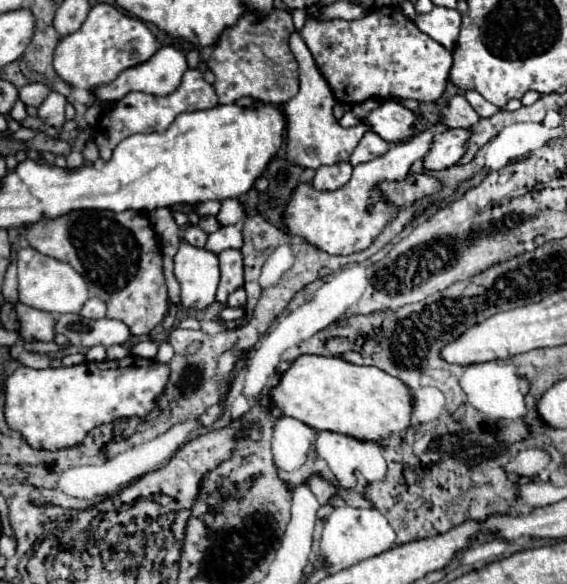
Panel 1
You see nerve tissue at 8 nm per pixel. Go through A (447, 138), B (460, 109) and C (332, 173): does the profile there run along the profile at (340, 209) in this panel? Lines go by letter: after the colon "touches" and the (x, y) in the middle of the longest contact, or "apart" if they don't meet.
A: touches (433, 140)
B: touches (444, 124)
C: touches (334, 189)

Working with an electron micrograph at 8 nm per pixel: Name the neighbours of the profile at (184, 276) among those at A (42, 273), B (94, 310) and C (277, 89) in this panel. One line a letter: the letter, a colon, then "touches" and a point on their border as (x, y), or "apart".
A: apart
B: apart
C: apart

